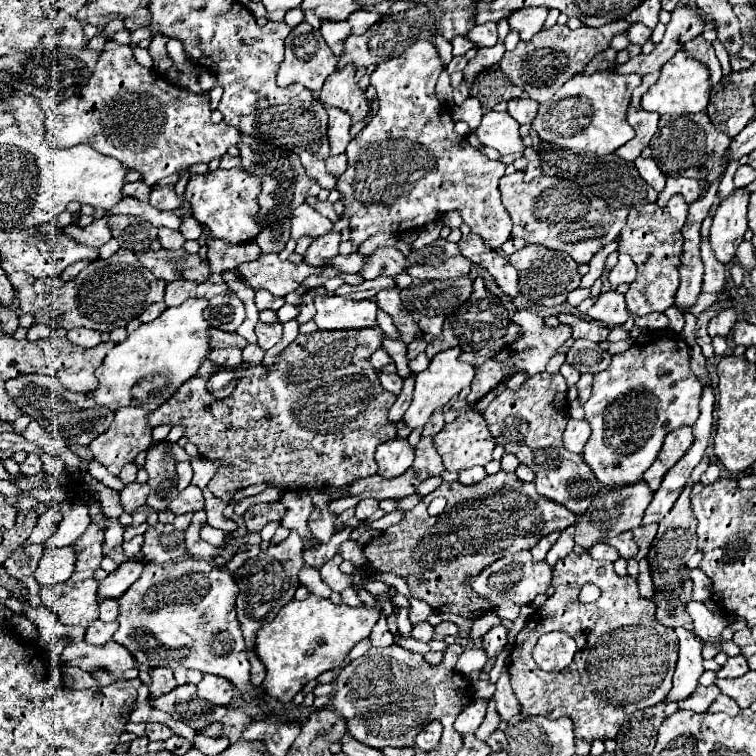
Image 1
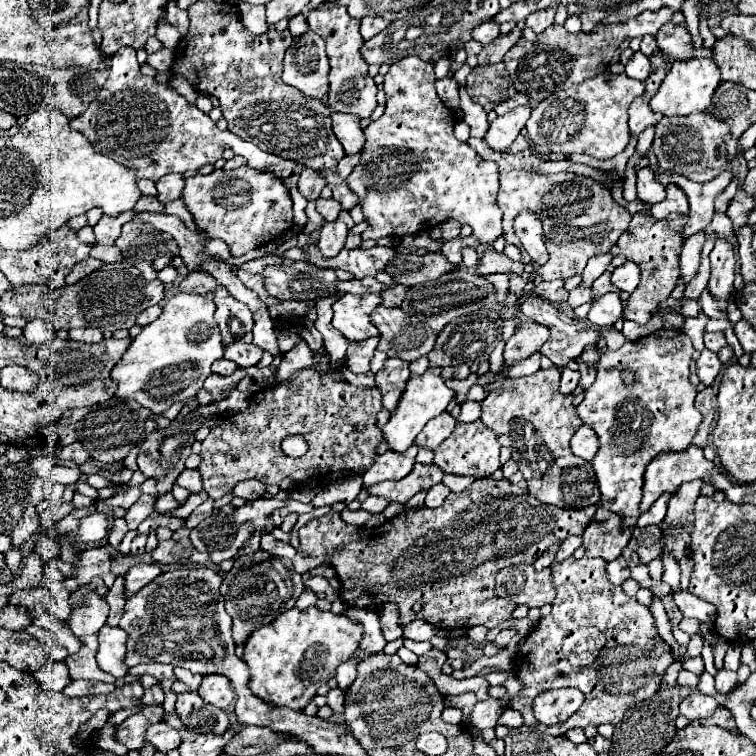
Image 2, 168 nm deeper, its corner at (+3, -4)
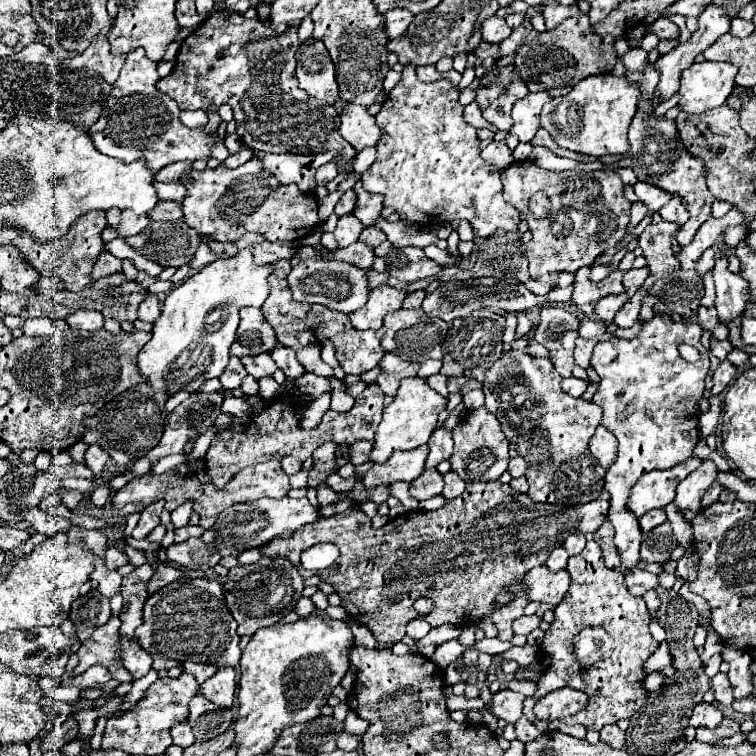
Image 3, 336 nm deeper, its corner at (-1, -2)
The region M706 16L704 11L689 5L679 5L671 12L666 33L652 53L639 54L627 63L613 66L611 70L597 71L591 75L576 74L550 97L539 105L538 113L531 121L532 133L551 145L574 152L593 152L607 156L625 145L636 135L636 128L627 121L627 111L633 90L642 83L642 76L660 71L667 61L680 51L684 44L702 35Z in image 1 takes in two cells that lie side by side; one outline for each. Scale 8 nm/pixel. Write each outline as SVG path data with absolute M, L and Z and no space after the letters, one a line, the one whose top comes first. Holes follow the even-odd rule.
M679 5L671 12L671 19L666 26L665 36L652 53L636 55L636 57L630 58L627 63L613 66L612 71L639 76L660 71L663 65L684 47L684 44L702 35L705 23L706 16L704 16L703 10L689 7L689 5Z
M597 71L591 75L576 74L550 97L539 105L538 113L531 121L532 133L551 145L574 152L593 152L599 156L607 156L625 145L636 135L636 128L627 121L627 111L631 102L633 90L642 83L642 76L637 74L619 74L615 71Z

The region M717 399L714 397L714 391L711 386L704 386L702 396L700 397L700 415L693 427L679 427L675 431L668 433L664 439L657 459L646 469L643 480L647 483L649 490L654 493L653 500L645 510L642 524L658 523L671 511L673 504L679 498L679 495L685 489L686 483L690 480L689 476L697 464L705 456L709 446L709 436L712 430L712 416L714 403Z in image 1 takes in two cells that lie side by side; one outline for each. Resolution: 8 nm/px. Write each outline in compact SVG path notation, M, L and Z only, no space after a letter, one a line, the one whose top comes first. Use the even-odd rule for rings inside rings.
M704 386L702 391L702 396L700 397L700 415L695 425L692 427L692 431L695 436L695 442L691 445L690 449L687 450L686 455L676 465L674 465L669 472L666 473L663 482L661 483L659 490L654 493L653 500L649 503L647 509L645 510L644 517L642 519L642 524L648 525L650 523L658 523L671 511L673 504L679 498L679 495L685 489L686 483L690 480L689 476L697 464L705 456L706 450L709 446L709 436L712 430L712 416L714 411L714 403L717 399L714 397L714 391L711 386Z
M679 427L668 433L664 439L657 459L646 469L643 480L649 490L656 493L659 490L667 472L686 455L687 450L695 442L695 436L691 427Z

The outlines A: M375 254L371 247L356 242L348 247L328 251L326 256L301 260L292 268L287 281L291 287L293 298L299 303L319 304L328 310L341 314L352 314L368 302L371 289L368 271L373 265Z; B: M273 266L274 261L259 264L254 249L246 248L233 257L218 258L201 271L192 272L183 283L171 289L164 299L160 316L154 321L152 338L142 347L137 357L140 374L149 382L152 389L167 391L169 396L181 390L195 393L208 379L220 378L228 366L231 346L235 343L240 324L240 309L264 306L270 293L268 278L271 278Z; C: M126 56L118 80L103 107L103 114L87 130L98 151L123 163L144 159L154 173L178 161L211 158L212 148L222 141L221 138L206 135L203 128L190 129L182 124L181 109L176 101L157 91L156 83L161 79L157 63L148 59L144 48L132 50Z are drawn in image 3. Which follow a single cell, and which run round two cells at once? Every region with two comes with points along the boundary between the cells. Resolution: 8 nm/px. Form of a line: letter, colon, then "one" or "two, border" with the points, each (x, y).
A: two, border (325, 256), (347, 262), (368, 269)
B: one
C: one

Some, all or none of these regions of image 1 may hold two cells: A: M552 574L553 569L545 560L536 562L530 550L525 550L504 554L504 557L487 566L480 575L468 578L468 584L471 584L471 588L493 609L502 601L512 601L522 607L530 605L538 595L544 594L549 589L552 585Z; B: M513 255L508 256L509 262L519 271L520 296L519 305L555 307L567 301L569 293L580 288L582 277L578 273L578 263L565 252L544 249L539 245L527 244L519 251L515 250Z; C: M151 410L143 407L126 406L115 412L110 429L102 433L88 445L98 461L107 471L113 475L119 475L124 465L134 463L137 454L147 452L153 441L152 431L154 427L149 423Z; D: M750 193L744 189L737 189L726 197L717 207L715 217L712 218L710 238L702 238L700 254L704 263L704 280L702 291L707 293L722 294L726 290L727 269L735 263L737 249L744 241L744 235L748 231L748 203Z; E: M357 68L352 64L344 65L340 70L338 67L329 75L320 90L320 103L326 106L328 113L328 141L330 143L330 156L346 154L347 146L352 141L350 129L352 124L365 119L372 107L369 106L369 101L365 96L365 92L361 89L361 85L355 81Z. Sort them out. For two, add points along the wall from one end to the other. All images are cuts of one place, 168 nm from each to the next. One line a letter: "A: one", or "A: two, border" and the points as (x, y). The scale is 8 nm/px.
A: one
B: one
C: one
D: two, border (709, 239), (714, 256), (727, 268)
E: two, border (327, 107), (331, 106), (345, 110), (350, 115), (352, 123)

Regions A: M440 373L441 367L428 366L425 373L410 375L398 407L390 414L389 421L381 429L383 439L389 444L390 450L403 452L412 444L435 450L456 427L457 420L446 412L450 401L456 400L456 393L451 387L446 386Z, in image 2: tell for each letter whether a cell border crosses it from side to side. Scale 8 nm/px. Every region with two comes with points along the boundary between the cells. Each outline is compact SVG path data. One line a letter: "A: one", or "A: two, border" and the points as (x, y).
A: two, border (445, 412), (436, 414), (425, 424), (415, 436), (415, 443)

